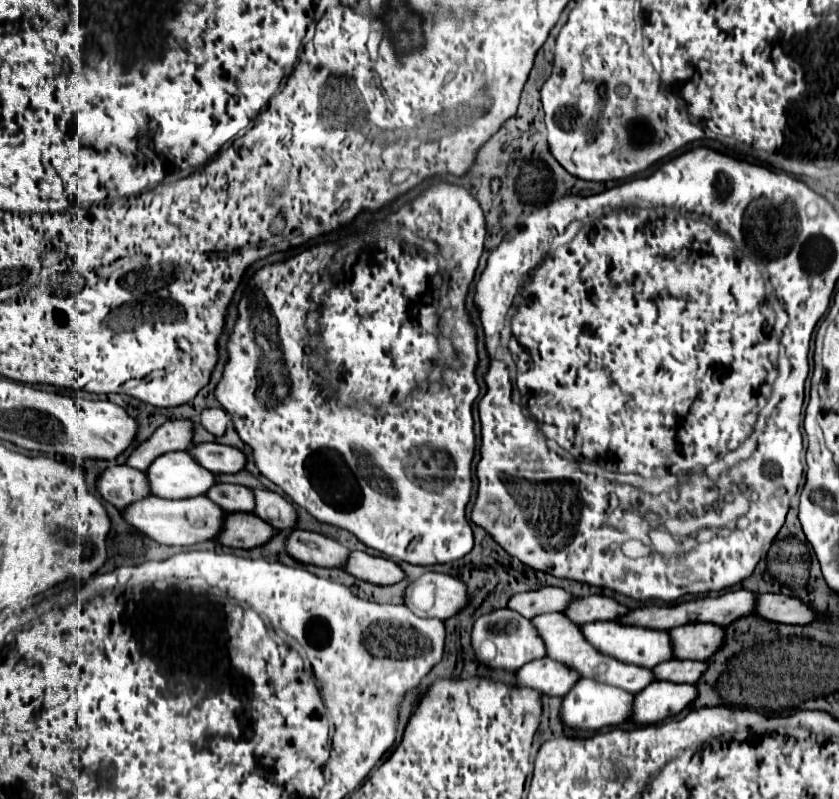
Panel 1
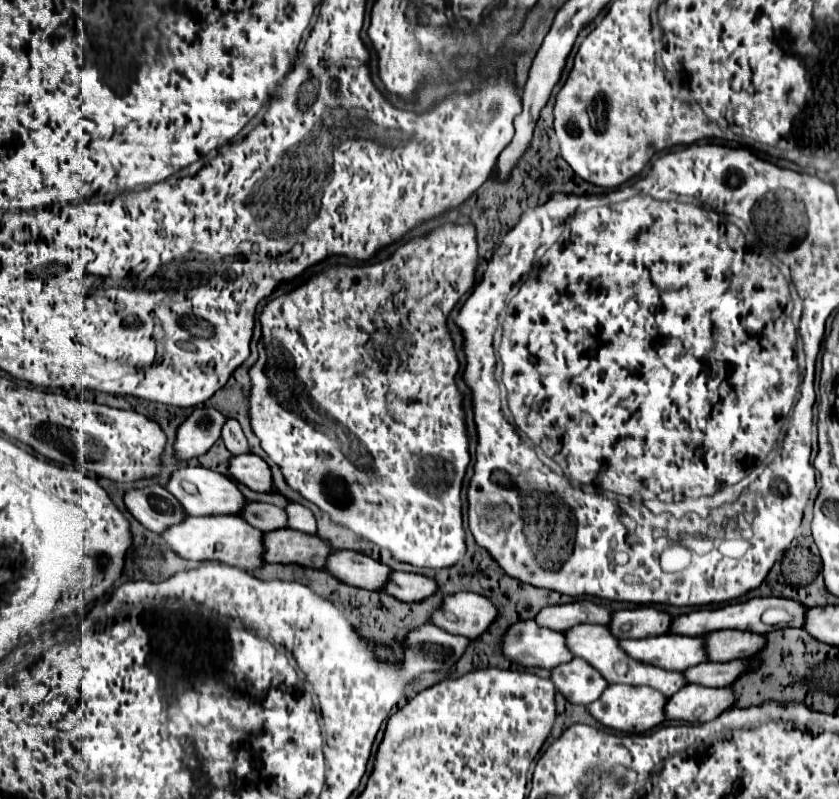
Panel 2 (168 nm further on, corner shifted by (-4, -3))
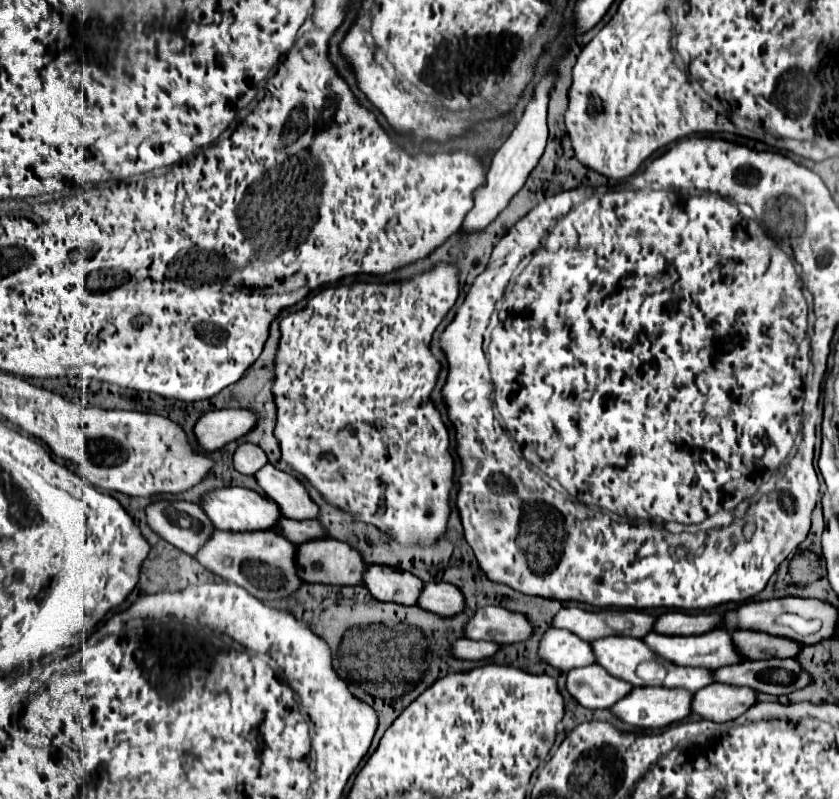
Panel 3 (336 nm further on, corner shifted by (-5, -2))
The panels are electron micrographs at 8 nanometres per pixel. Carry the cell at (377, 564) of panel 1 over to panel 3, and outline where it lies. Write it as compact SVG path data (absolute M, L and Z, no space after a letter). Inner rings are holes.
M428 582L420 594L418 604L420 608L430 610L442 618L460 614L466 608L462 592L446 582Z

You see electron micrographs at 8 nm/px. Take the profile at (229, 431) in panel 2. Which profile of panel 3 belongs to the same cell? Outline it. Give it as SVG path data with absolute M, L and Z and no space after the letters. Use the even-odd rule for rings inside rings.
M240 444L238 450L234 452L234 468L240 472L240 474L246 474L246 476L254 476L262 466L268 464L268 458L266 458L266 452L256 446L256 444Z

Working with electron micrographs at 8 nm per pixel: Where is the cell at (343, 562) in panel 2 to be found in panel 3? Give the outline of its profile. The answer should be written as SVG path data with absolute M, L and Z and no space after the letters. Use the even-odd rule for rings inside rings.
M372 564L364 572L364 586L380 602L398 602L404 606L416 606L424 582L420 578L414 578L410 572Z

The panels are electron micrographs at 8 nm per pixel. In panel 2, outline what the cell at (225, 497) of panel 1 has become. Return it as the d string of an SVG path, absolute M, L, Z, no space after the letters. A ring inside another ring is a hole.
M247 501L245 507L239 513L241 519L245 519L249 525L253 525L259 531L273 531L287 527L287 515L283 509L269 505L269 503L259 503L259 501Z

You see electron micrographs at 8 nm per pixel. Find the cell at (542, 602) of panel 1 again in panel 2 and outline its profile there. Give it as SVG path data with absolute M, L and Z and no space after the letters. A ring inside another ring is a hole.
M575 601L575 603L567 603L567 605L553 605L553 607L545 607L537 613L535 623L547 629L555 629L555 631L565 631L577 623L599 623L599 625L607 625L609 623L609 609L599 607L591 601Z

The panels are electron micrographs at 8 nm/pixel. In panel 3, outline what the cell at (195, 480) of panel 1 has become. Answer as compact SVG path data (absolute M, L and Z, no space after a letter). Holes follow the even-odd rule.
M220 488L204 496L202 510L212 520L214 528L218 530L272 530L278 524L278 518L282 518L282 512L278 510L278 504L270 498L260 496L254 490L246 488Z

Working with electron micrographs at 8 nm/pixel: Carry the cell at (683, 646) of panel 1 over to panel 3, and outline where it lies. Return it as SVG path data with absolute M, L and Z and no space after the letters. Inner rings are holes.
M734 630L734 644L738 652L748 660L766 660L766 658L796 658L804 644L790 638L778 638L752 630Z

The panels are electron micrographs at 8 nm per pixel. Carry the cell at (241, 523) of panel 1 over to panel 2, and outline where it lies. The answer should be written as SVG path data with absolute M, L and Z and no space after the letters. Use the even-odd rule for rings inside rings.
M293 529L263 533L263 547L263 559L267 563L299 563L313 569L325 569L325 559L333 551L317 535L305 535Z

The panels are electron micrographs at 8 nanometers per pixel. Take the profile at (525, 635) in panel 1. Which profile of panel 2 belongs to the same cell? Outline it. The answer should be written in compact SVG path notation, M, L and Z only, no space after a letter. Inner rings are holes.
M517 621L501 637L501 653L523 667L553 669L573 659L559 631L539 627L535 621Z

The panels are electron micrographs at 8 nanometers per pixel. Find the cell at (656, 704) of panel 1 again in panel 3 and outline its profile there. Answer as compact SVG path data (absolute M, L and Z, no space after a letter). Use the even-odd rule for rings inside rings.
M714 682L694 694L692 712L700 714L706 720L728 722L742 716L752 704L756 704L756 690L736 688Z

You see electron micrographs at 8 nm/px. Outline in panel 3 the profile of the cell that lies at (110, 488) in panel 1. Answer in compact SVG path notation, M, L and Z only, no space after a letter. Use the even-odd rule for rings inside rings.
M164 498L146 508L150 528L172 546L194 556L214 532L210 518L198 504Z

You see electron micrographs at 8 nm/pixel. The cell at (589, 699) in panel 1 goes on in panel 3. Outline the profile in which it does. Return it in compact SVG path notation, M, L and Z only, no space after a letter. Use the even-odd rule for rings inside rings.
M634 688L610 710L636 728L664 728L690 714L692 692L682 688Z

